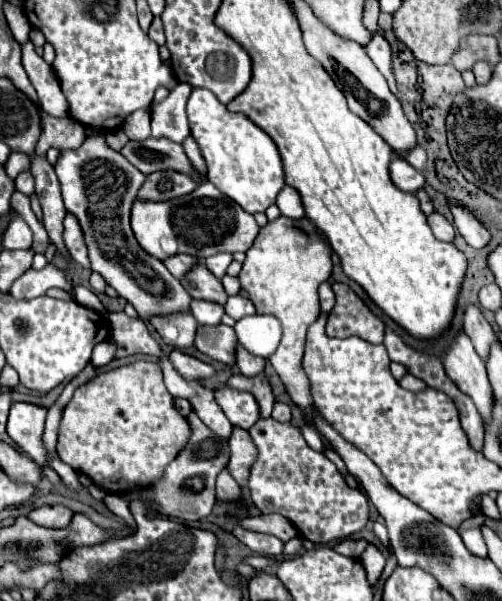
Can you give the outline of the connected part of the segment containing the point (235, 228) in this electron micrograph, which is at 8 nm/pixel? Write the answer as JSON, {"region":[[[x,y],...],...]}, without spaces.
{"region":[[[210,182],[198,184],[188,196],[180,196],[168,202],[144,202],[134,200],[132,204],[132,230],[138,244],[158,260],[164,260],[174,254],[190,254],[196,258],[208,258],[218,252],[246,252],[258,232],[254,216],[244,212],[234,200],[224,196]]]}

